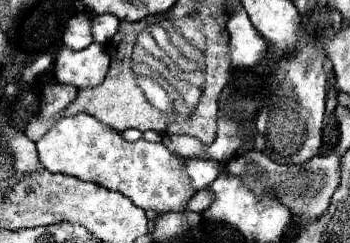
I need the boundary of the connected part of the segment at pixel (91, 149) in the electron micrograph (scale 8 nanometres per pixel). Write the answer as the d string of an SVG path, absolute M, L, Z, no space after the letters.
M88 113L76 117L60 117L52 129L36 143L40 163L50 173L64 173L82 181L96 181L98 185L118 191L136 207L154 209L156 213L180 211L194 195L188 189L188 175L182 169L182 157L168 151L164 143L148 143L144 139L128 143L122 135Z

